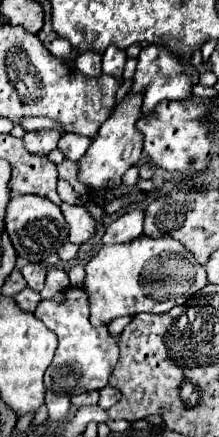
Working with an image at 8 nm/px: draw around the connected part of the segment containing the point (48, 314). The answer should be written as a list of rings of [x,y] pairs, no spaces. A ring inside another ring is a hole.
[[[80,287],[64,291],[62,299],[44,299],[38,303],[34,315],[58,337],[58,349],[52,365],[46,369],[46,407],[50,421],[62,421],[70,409],[70,397],[84,391],[102,389],[108,385],[110,373],[118,363],[118,339],[110,337],[108,329],[96,329],[88,317],[88,295]]]

